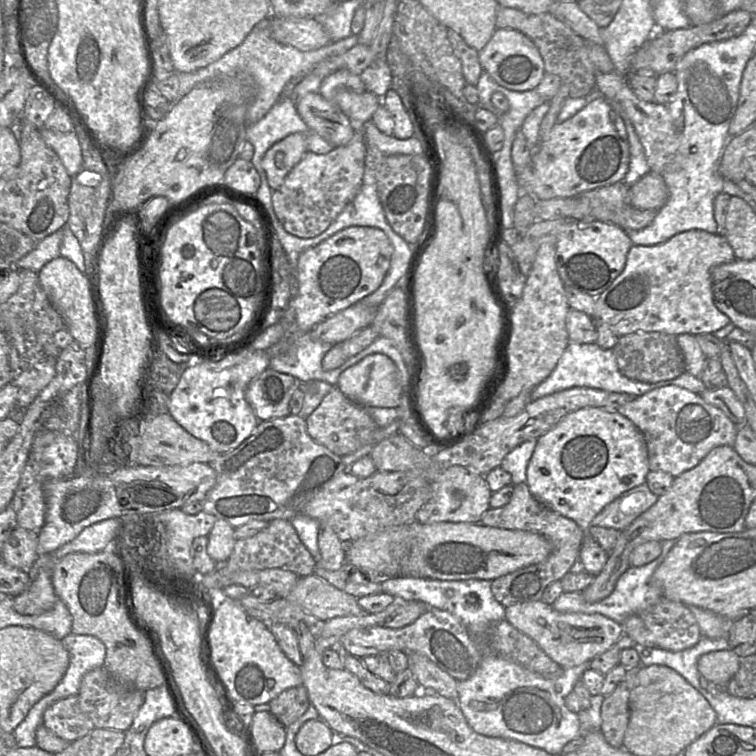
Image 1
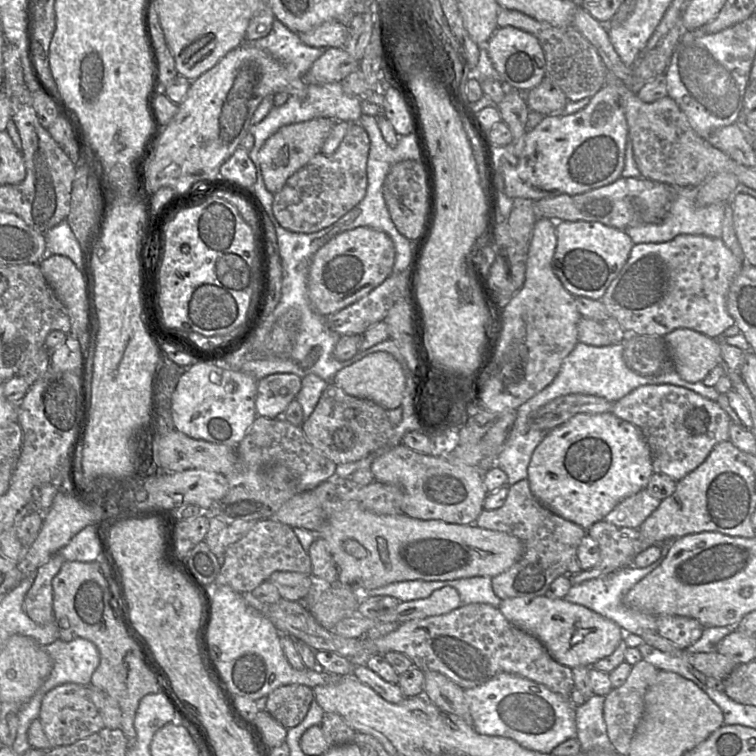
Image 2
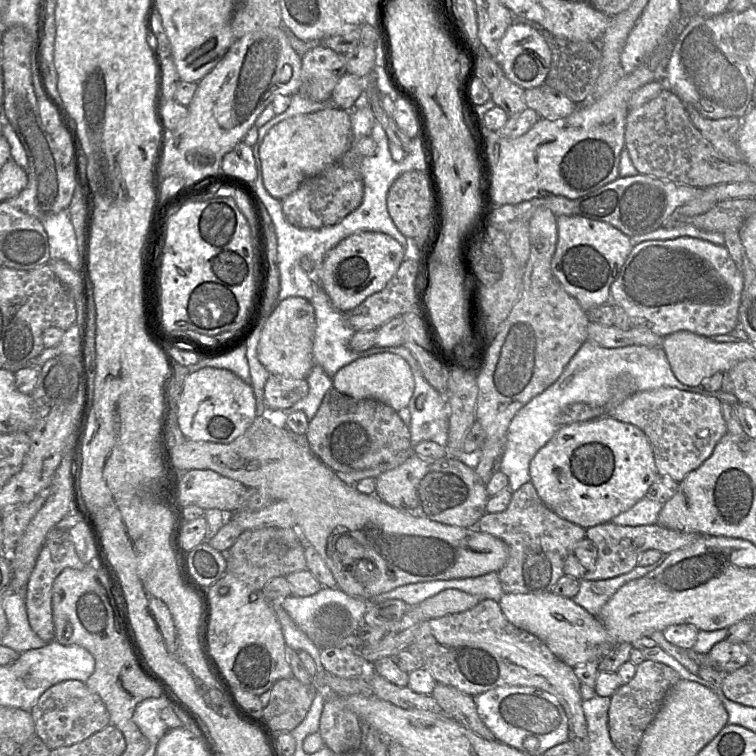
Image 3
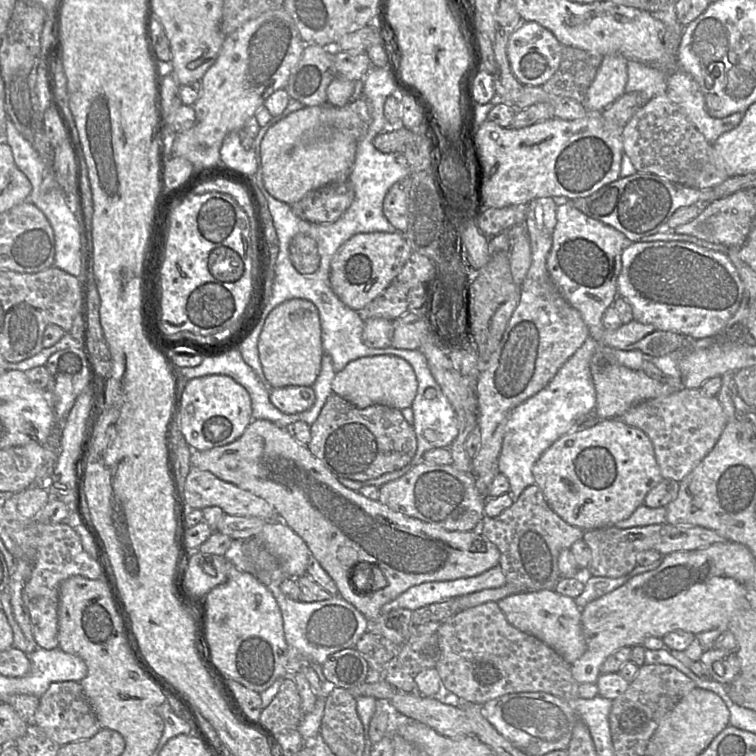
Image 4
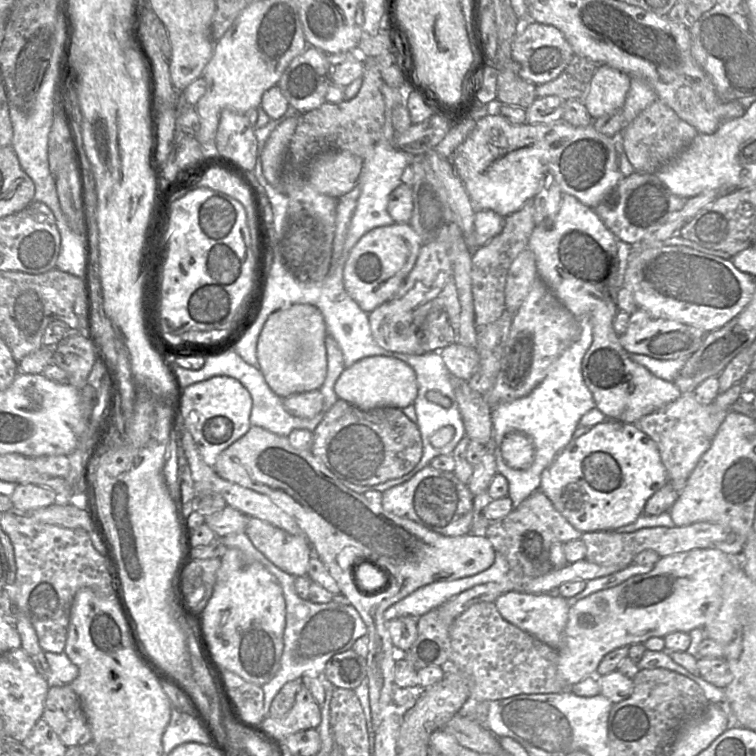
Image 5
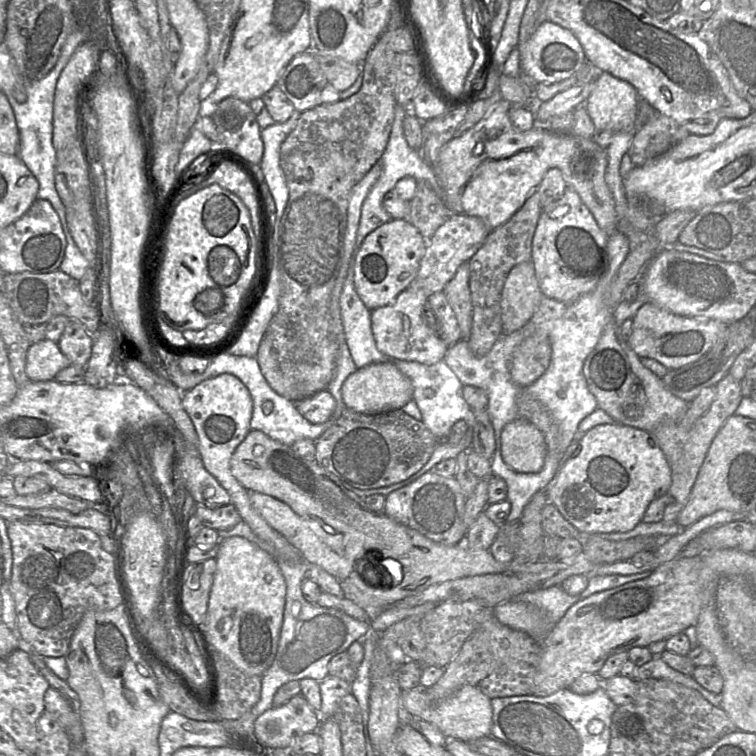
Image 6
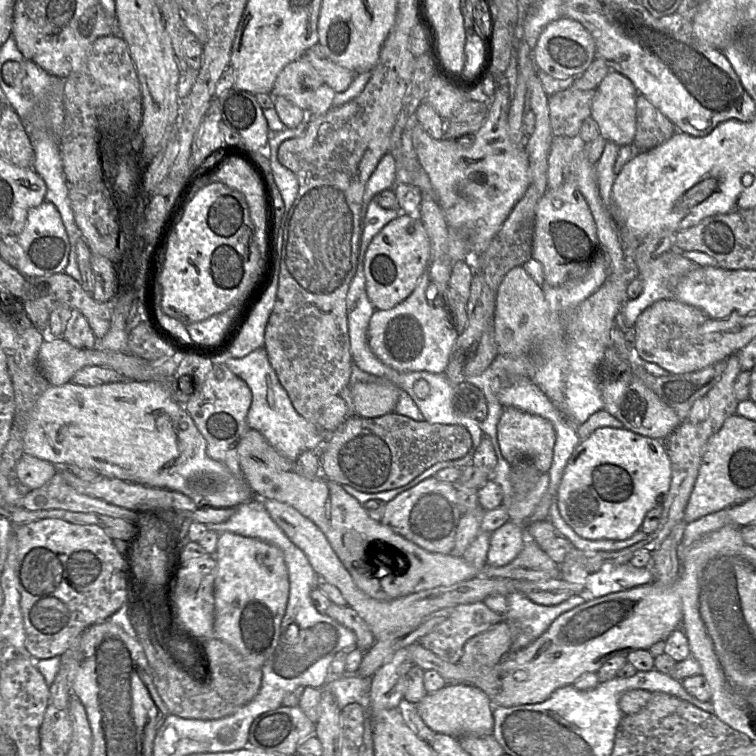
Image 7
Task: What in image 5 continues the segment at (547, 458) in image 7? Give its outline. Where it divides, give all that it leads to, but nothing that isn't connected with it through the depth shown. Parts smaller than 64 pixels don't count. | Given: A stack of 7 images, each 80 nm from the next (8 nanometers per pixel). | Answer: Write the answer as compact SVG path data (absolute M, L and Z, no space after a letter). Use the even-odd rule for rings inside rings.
M509 432L501 444L501 453L505 463L518 470L532 466L535 458L535 447L529 436L522 432Z

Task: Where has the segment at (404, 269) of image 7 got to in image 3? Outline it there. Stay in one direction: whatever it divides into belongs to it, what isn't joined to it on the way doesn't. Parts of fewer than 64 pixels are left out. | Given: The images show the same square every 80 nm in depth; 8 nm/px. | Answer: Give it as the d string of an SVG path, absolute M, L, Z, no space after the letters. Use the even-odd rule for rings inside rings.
M356 232L326 254L321 271L323 289L337 310L348 312L368 296L380 291L405 258L405 248L393 237L382 232Z

